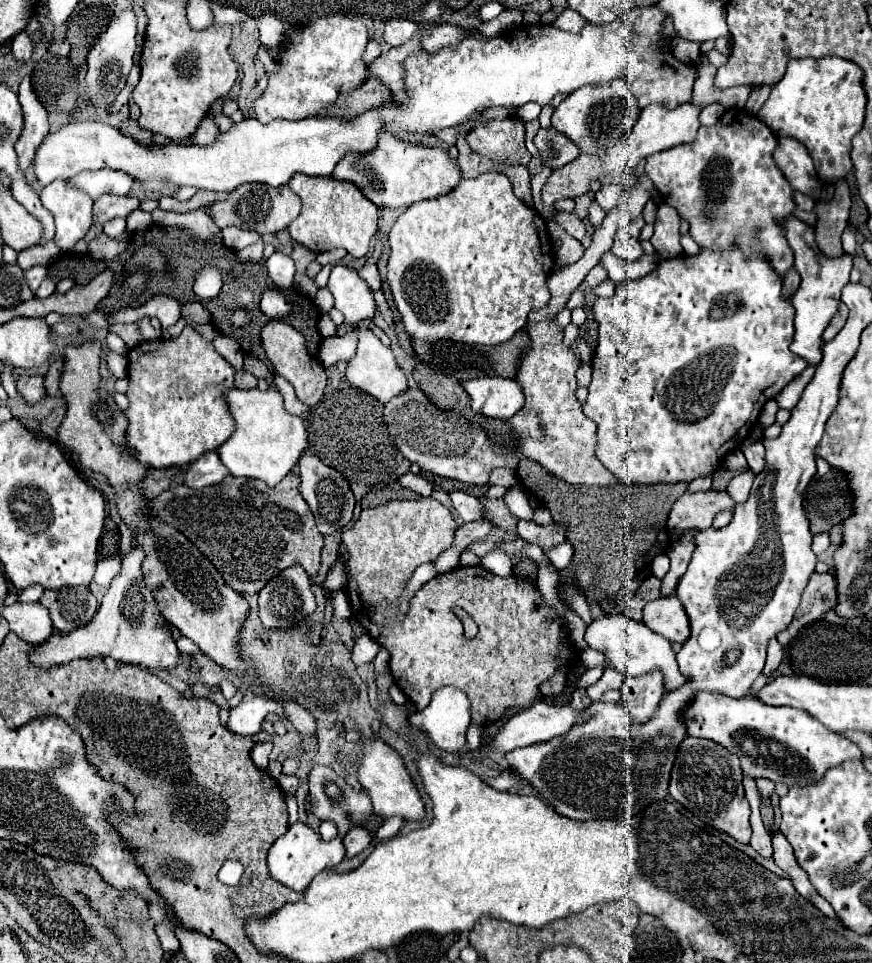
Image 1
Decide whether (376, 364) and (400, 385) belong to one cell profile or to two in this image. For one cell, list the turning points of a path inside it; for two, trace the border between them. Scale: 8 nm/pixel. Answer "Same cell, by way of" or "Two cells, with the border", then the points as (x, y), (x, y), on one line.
Same cell, by way of (383, 381)

